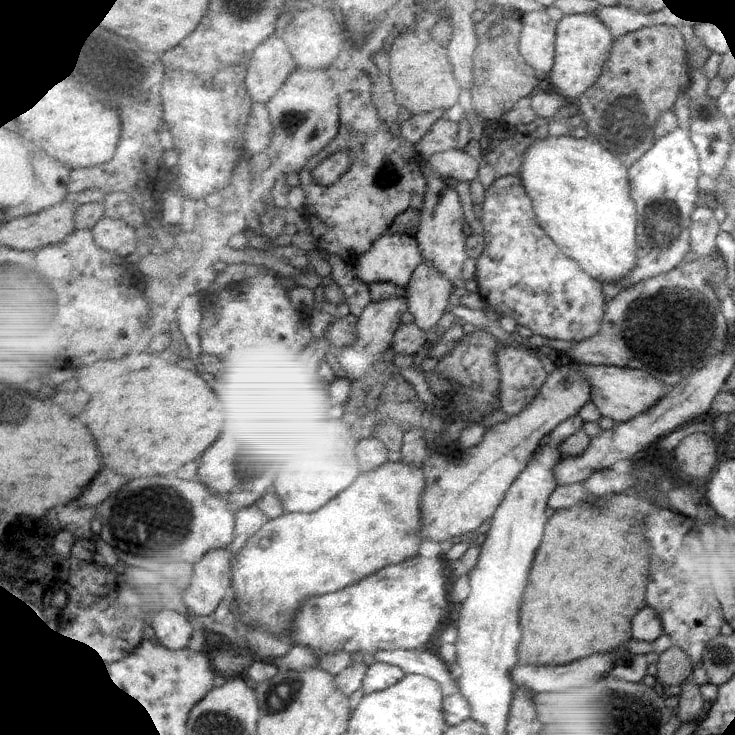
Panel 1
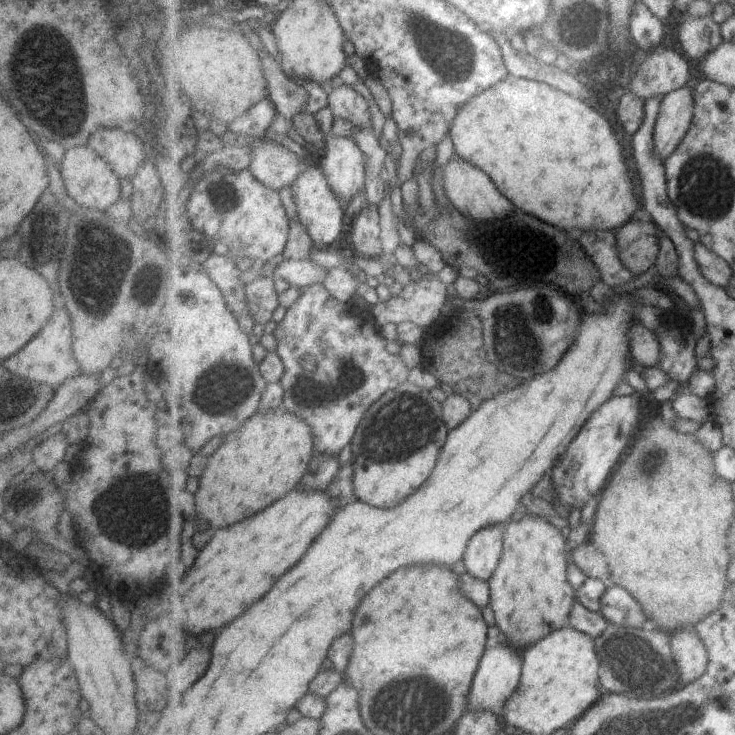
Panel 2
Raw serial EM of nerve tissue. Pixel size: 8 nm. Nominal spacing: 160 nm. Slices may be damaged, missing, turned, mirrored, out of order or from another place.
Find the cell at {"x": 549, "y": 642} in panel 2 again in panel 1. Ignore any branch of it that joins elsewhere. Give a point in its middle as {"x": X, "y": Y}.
{"x": 406, "y": 721}

